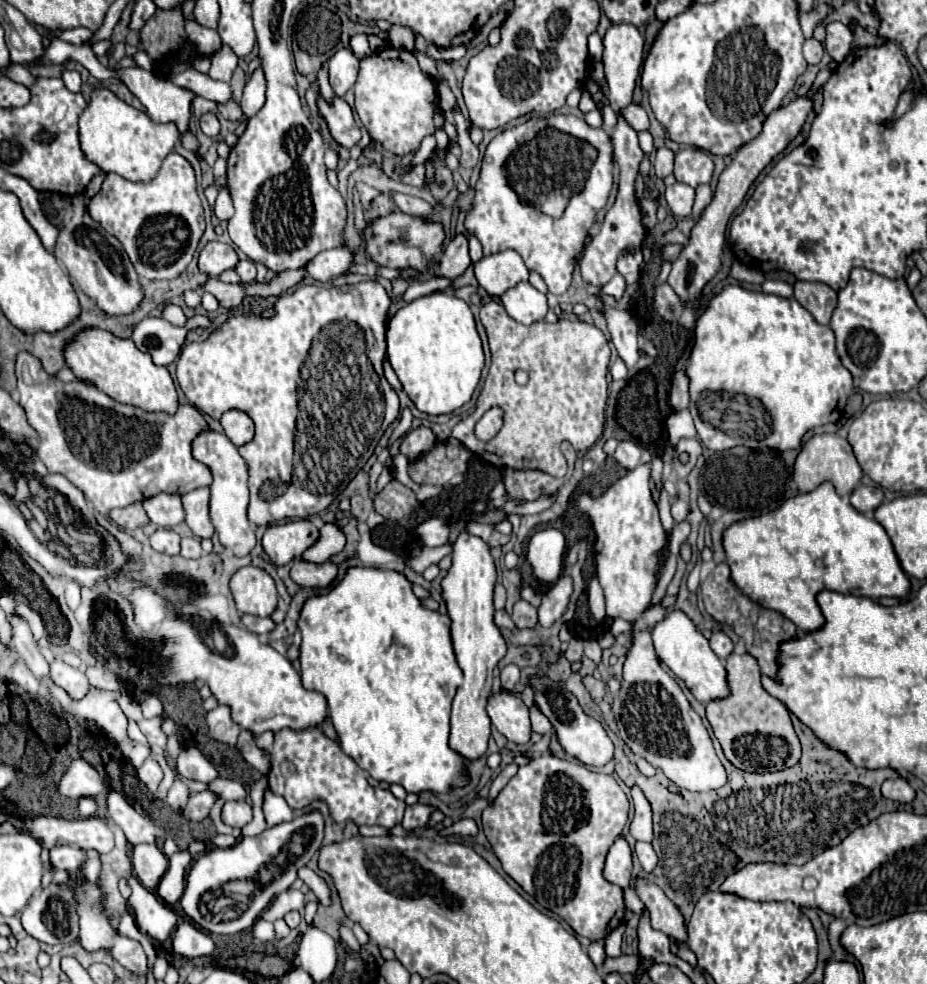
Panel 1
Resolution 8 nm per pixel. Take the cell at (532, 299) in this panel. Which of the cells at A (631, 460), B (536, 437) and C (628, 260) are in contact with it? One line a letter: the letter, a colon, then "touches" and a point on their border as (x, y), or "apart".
A: apart
B: touches (516, 319)
C: apart

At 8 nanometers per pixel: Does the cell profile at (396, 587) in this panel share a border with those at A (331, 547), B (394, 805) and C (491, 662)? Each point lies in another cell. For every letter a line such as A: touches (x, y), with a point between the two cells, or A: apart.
A: apart
B: touches (352, 759)
C: touches (455, 692)

